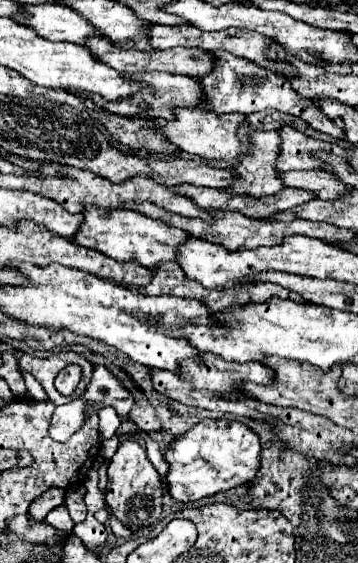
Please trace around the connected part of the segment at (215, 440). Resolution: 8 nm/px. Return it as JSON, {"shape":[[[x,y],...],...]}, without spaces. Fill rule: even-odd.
{"shape":[[[202,420],[192,430],[172,440],[164,454],[170,464],[170,472],[166,476],[168,492],[178,502],[192,502],[210,494],[228,492],[256,476],[260,452],[262,446],[258,434],[246,424],[230,420]]]}

